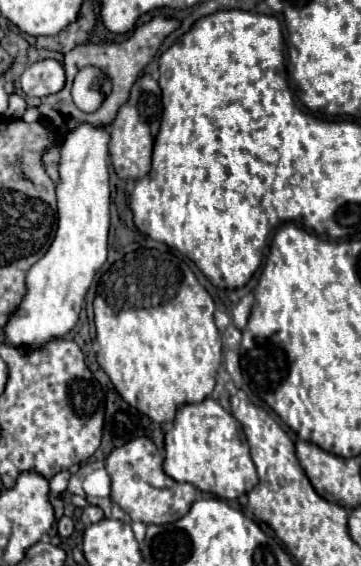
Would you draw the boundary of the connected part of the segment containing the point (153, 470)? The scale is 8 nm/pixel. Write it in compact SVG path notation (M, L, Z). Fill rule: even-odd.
M147 436L133 438L115 448L105 460L105 470L111 476L111 502L121 506L131 520L141 520L145 524L171 524L185 516L195 502L195 486L175 482L163 472L163 456Z

